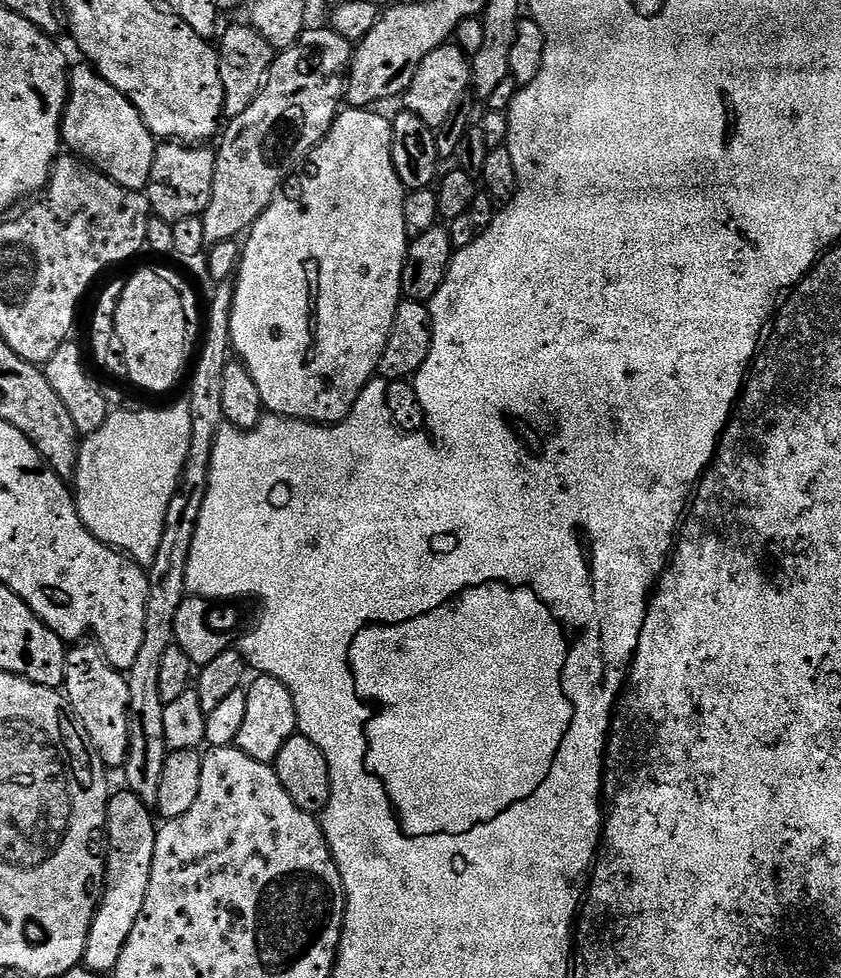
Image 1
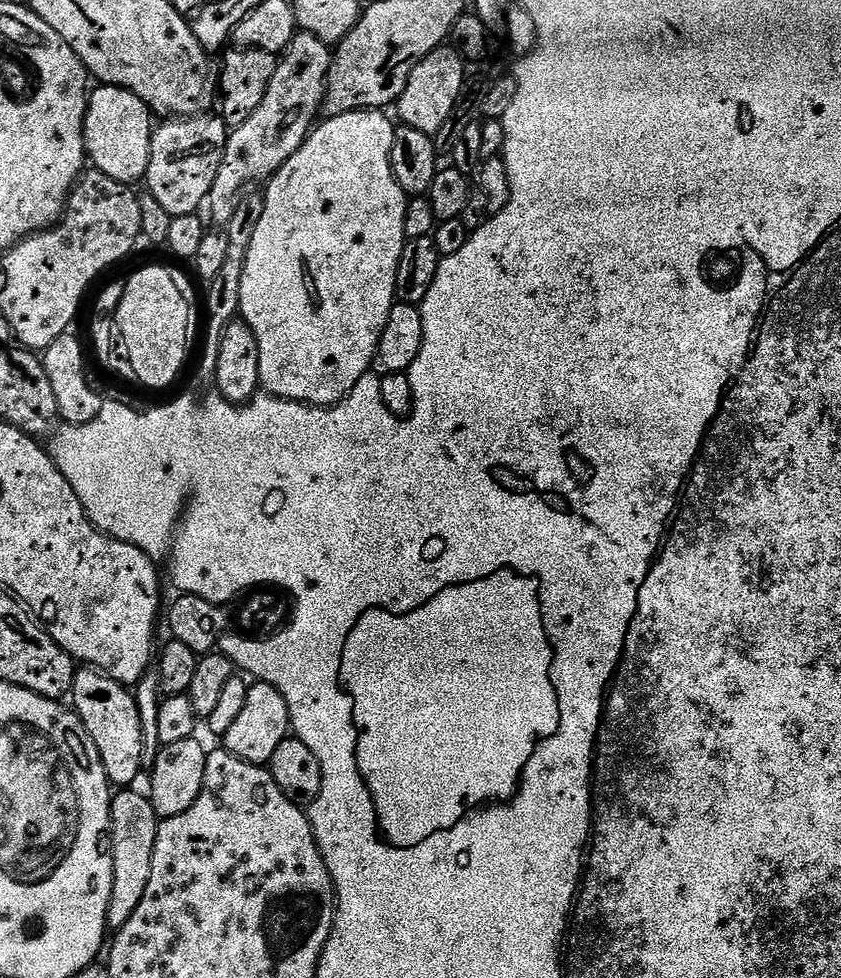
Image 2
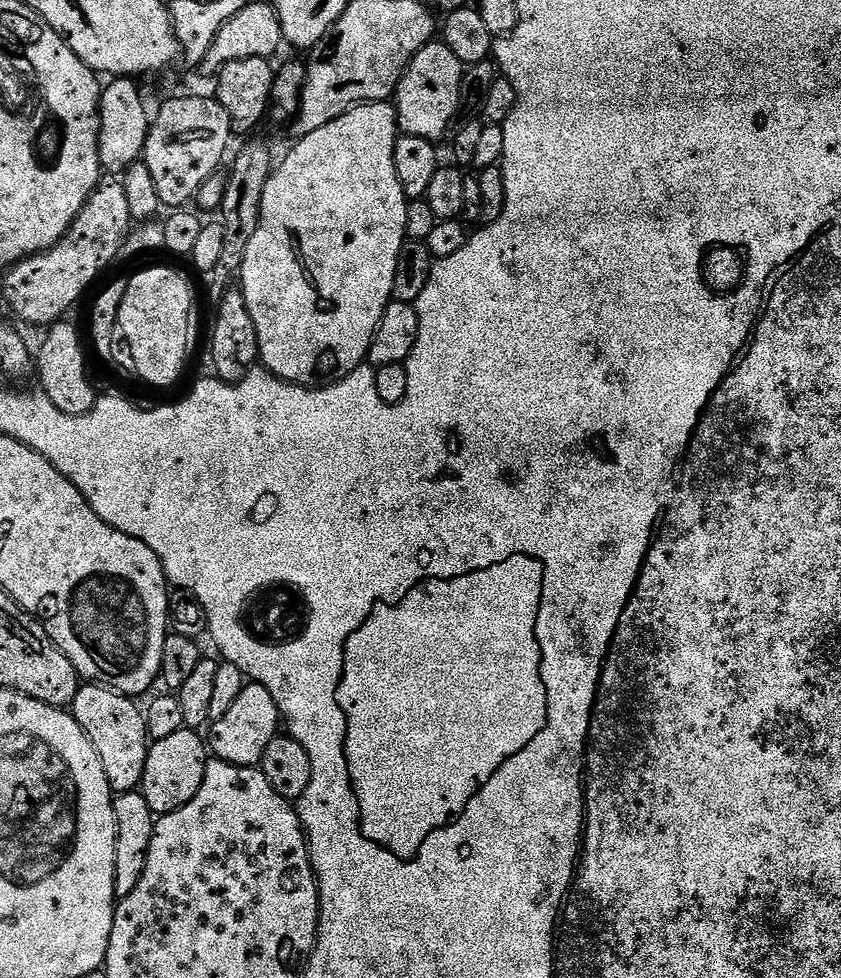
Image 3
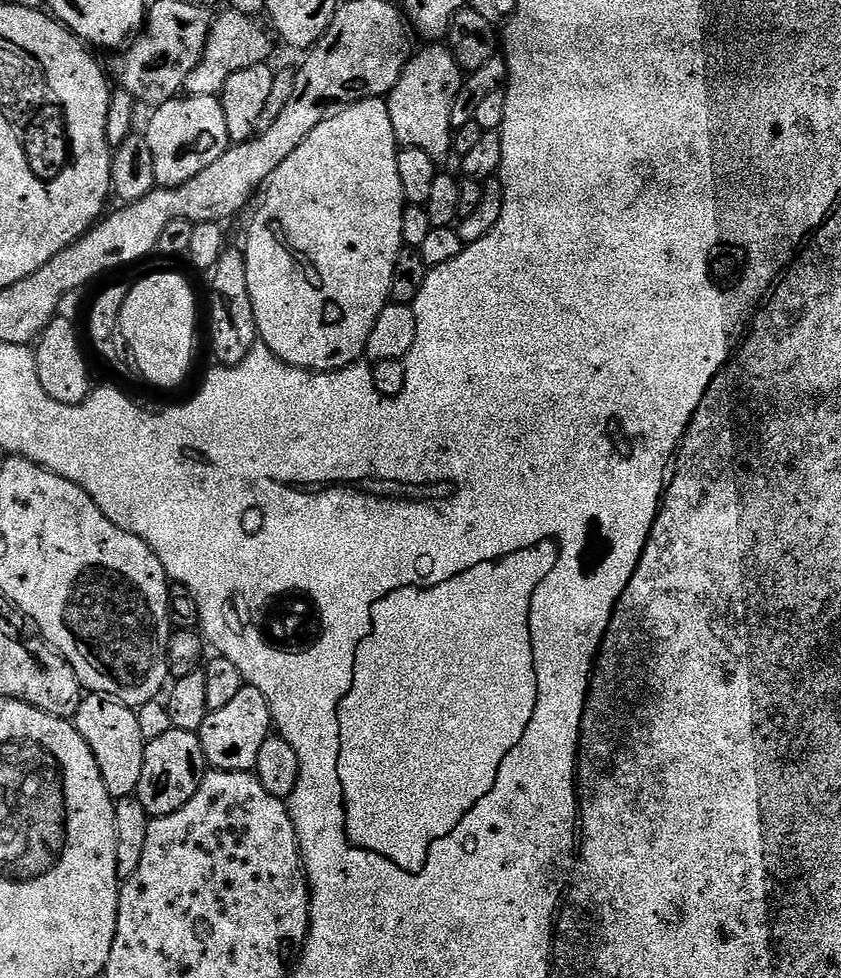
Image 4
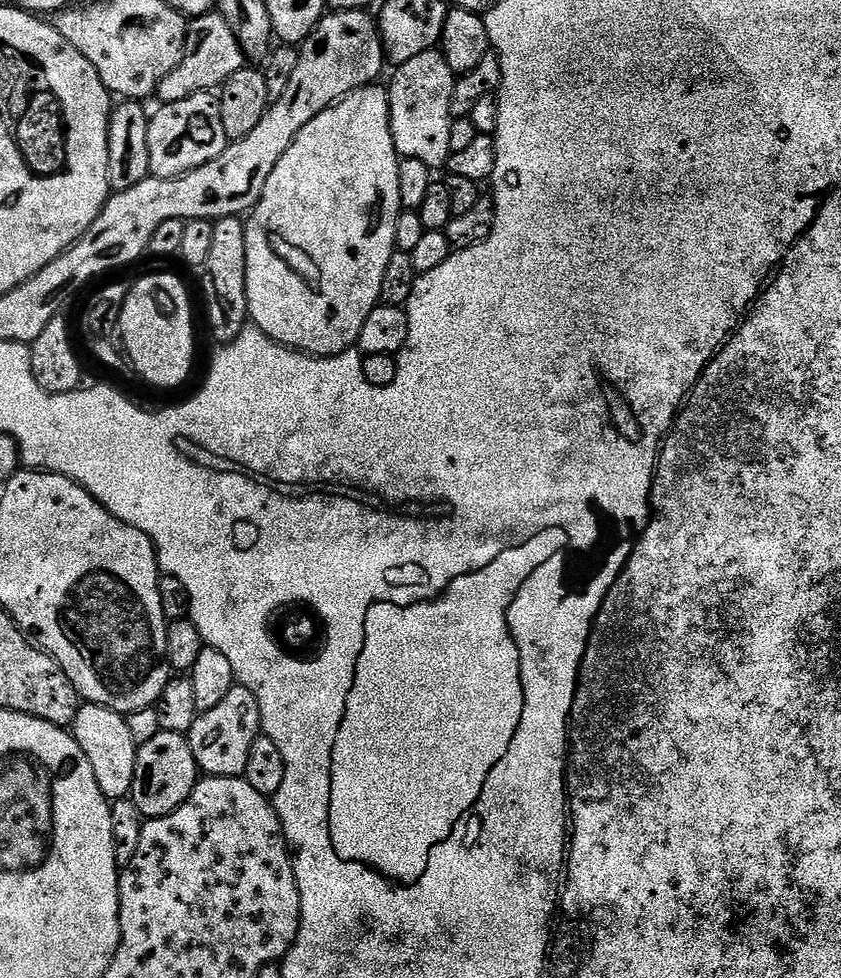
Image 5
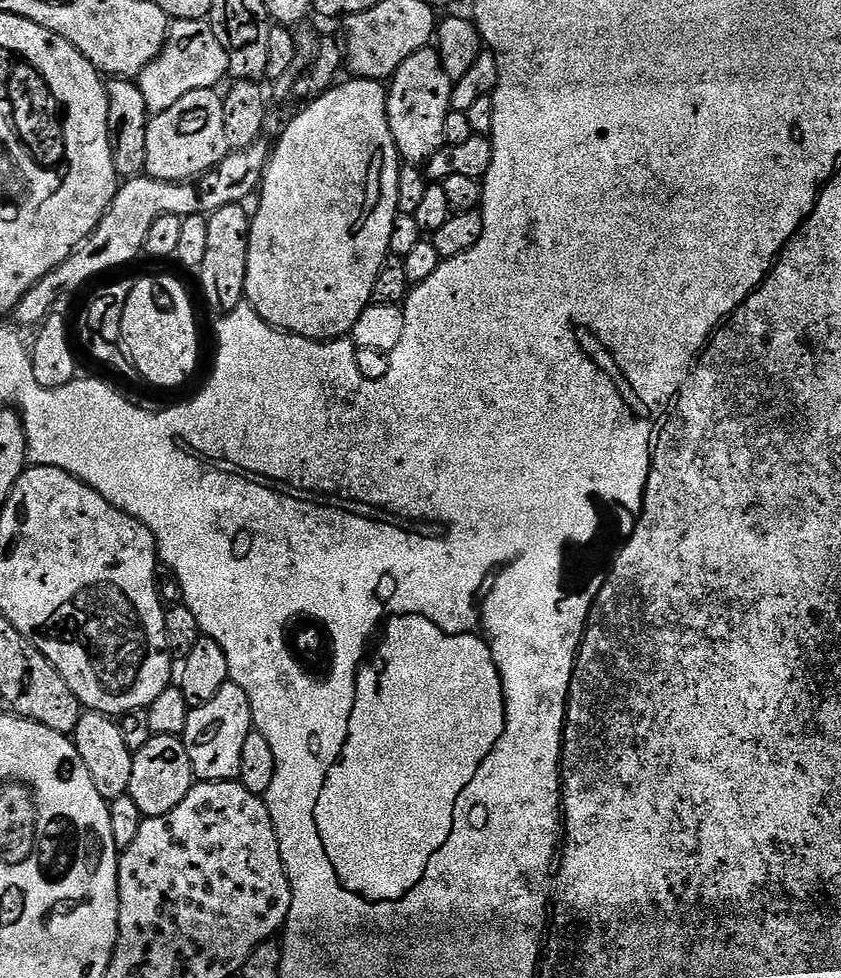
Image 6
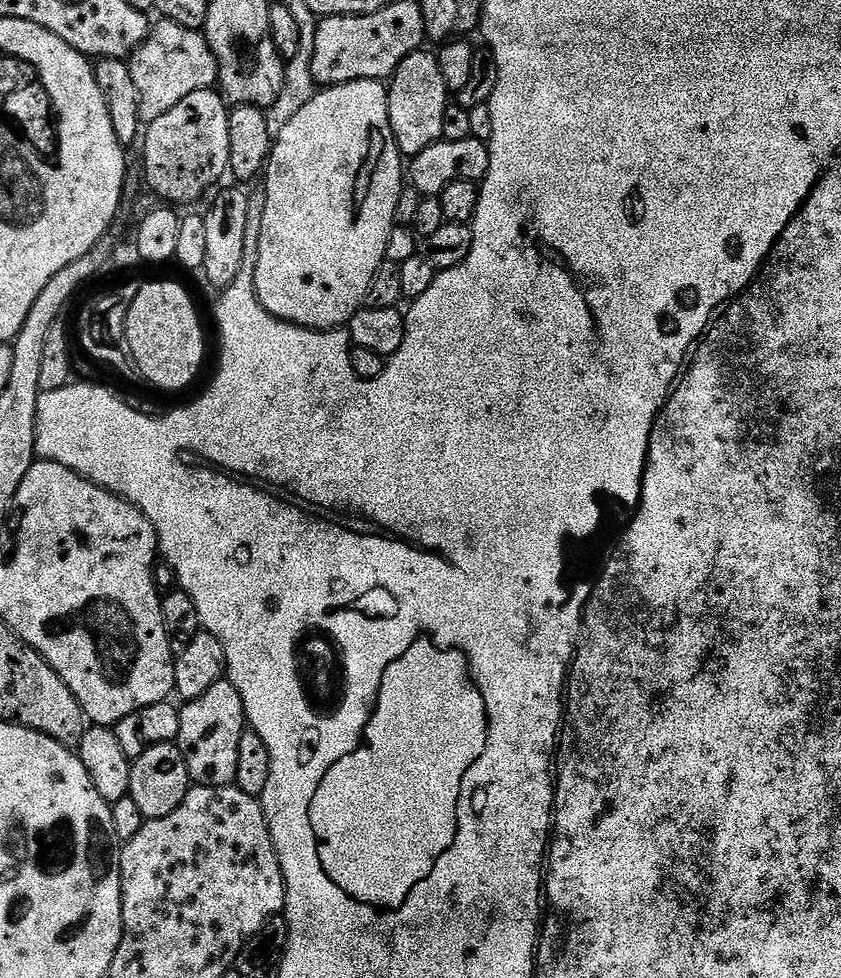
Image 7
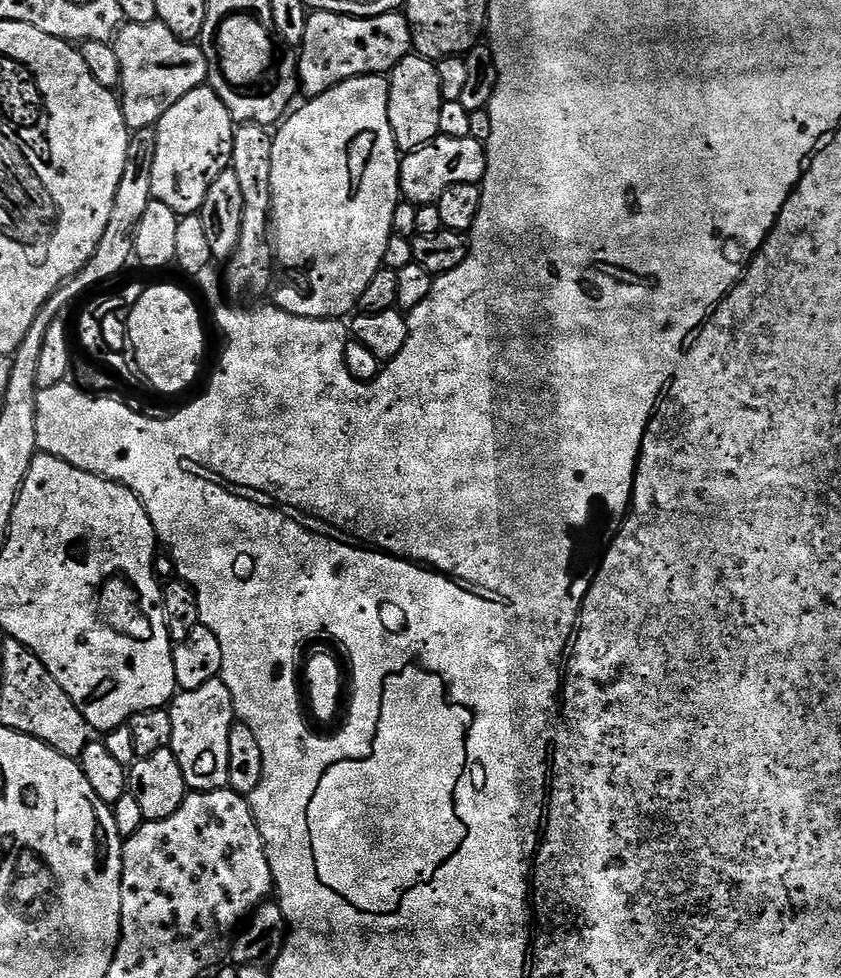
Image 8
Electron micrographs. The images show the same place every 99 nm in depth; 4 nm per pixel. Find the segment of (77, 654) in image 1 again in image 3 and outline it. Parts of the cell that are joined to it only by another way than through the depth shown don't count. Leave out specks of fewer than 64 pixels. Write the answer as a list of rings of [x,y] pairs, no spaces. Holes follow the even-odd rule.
[[[81,683],[70,705],[72,717],[82,726],[84,733],[94,742],[98,758],[102,758],[102,770],[110,782],[113,793],[137,791],[146,770],[148,757],[148,727],[144,721],[144,712],[135,699],[105,688],[103,684]]]

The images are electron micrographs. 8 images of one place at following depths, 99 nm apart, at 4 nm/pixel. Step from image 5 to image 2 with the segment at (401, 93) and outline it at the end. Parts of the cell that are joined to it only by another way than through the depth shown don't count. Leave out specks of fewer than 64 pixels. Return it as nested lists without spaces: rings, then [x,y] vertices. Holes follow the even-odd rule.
[[[441,46],[426,54],[426,58],[422,58],[418,66],[414,66],[410,82],[406,82],[406,90],[402,90],[400,95],[398,109],[400,108],[400,116],[404,119],[401,121],[407,127],[422,130],[422,134],[435,137],[450,118],[450,114],[455,112],[458,98],[464,92],[464,67],[464,57],[451,46]]]

